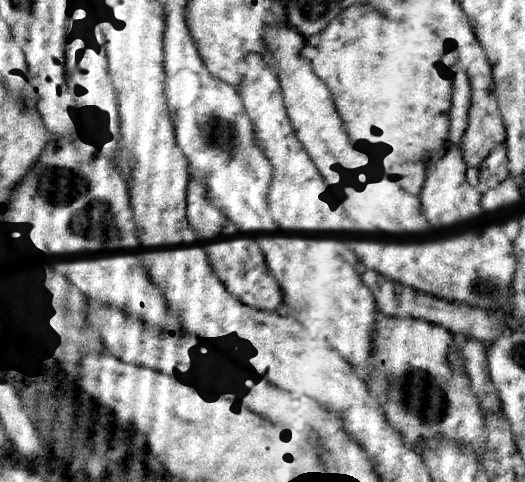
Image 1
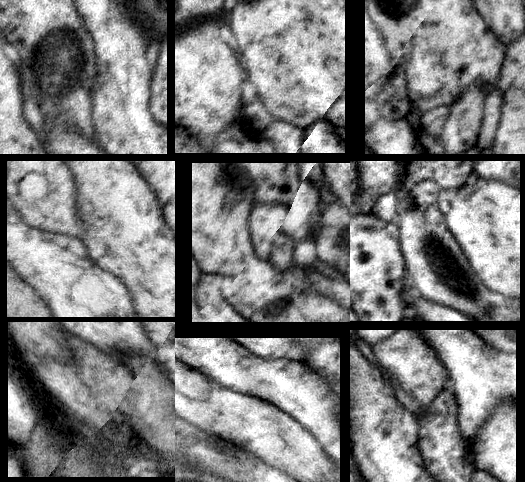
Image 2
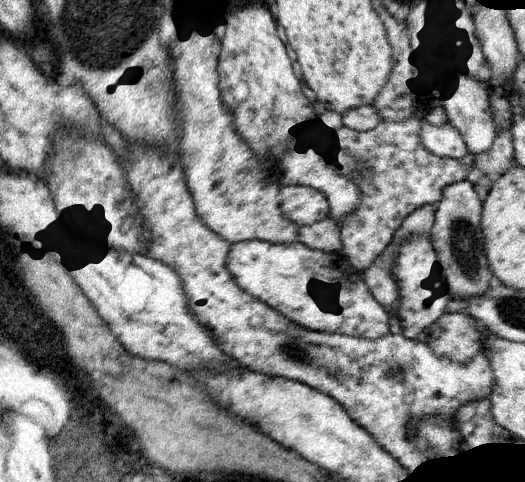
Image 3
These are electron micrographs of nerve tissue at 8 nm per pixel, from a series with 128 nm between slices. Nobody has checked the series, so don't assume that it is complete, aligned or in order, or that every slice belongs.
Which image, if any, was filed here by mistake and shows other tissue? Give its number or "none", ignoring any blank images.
none

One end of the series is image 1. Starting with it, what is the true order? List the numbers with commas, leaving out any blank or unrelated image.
1, 2, 3

